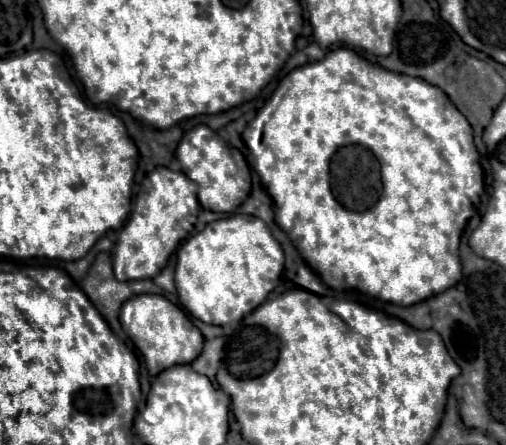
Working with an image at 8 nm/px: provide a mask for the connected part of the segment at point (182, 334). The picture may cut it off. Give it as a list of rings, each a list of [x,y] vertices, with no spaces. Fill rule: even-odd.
[[[140,294],[126,300],[120,308],[120,324],[130,340],[136,344],[136,348],[142,352],[146,368],[152,376],[176,364],[190,364],[202,352],[202,332],[192,324],[186,312],[182,312],[174,302],[164,296]]]

